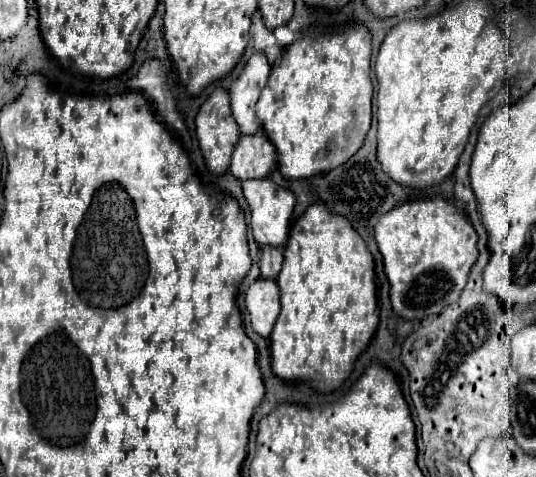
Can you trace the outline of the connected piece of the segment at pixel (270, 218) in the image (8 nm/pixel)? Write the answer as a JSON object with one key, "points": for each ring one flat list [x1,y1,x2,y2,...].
{"points":[[243,181,243,195,251,209,251,233,261,247,283,247,289,237,289,223,295,205,291,191,279,187,275,181]]}

